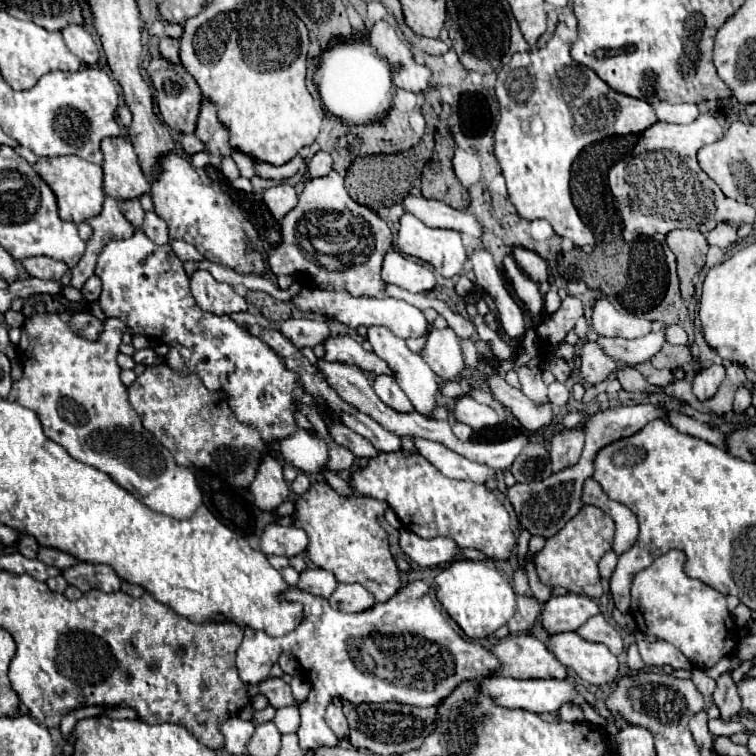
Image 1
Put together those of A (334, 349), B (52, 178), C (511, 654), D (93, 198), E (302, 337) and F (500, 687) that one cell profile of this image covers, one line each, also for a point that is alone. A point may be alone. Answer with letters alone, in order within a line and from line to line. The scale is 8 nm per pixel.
A
B D
C
E
F

